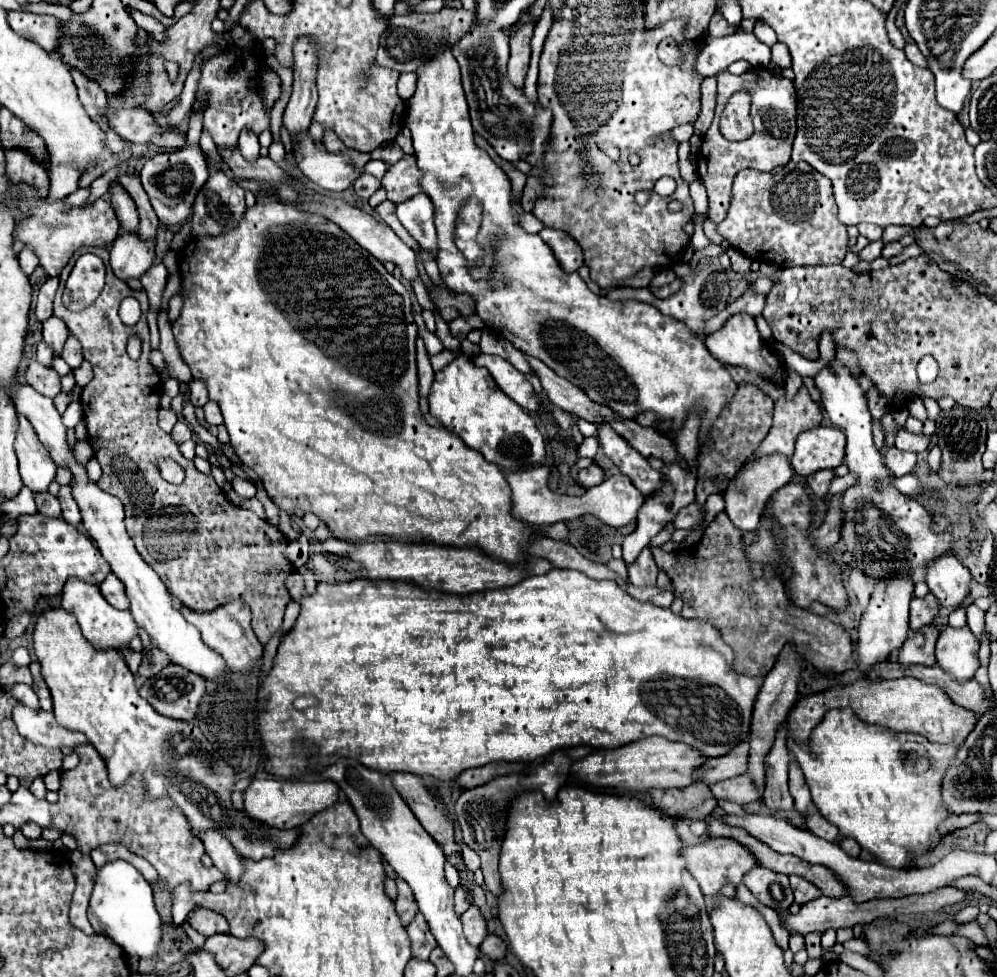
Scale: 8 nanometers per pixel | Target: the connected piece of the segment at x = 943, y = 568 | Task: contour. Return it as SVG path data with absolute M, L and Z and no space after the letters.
M952 554L928 564L926 584L936 596L940 606L958 608L970 594L972 576Z

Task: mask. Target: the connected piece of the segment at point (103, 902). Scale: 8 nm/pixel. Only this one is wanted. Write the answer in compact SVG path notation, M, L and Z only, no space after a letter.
M124 860L108 862L98 870L88 908L88 920L98 934L106 934L128 956L136 956L138 960L154 958L162 946L162 920L154 906L152 888L146 878Z

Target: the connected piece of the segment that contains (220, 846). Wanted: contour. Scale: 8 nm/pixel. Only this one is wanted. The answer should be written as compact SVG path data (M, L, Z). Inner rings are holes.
M208 830L196 836L204 842L206 854L212 858L214 866L226 876L226 880L240 884L240 876L244 874L244 862L236 854L232 844L218 830Z

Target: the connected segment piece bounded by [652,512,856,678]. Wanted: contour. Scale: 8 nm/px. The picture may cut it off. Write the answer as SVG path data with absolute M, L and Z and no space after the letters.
M720 512L704 530L704 538L690 548L682 548L682 550L674 550L674 552L664 552L662 548L652 548L652 554L656 558L658 568L664 568L672 580L672 588L674 594L680 596L684 600L684 608L682 608L682 616L684 618L698 618L698 620L708 620L710 624L714 624L720 632L726 644L730 644L736 652L736 670L744 672L748 676L760 676L764 678L780 650L784 648L784 644L792 642L798 652L804 656L804 660L812 662L818 670L824 672L846 672L856 668L856 660L854 660L854 648L850 642L850 636L834 622L814 616L808 610L802 608L794 608L788 600L788 594L784 590L784 582L776 576L772 564L764 564L764 572L760 578L754 580L752 574L752 562L746 556L746 548L750 546L750 540L756 536L756 532L744 532L738 530L730 518Z

